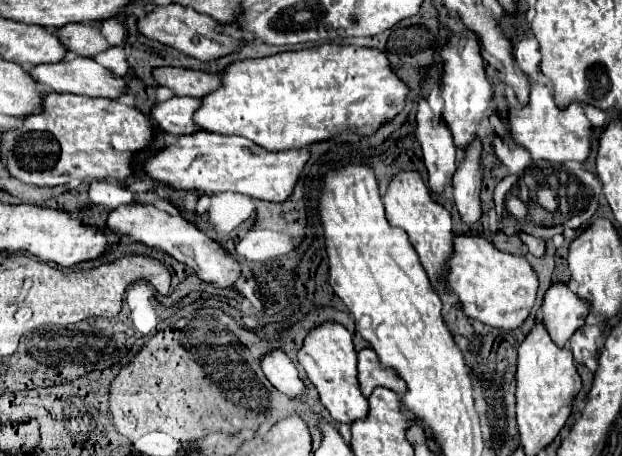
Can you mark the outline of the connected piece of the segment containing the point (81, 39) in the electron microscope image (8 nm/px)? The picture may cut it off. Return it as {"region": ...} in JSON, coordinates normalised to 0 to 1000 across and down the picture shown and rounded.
{"region":[[[109,50],[90,64],[90,77],[96,81],[96,94],[103,94],[109,112],[132,125],[151,125],[154,116],[177,103],[164,72],[158,68],[158,59],[145,59],[135,50]]]}

